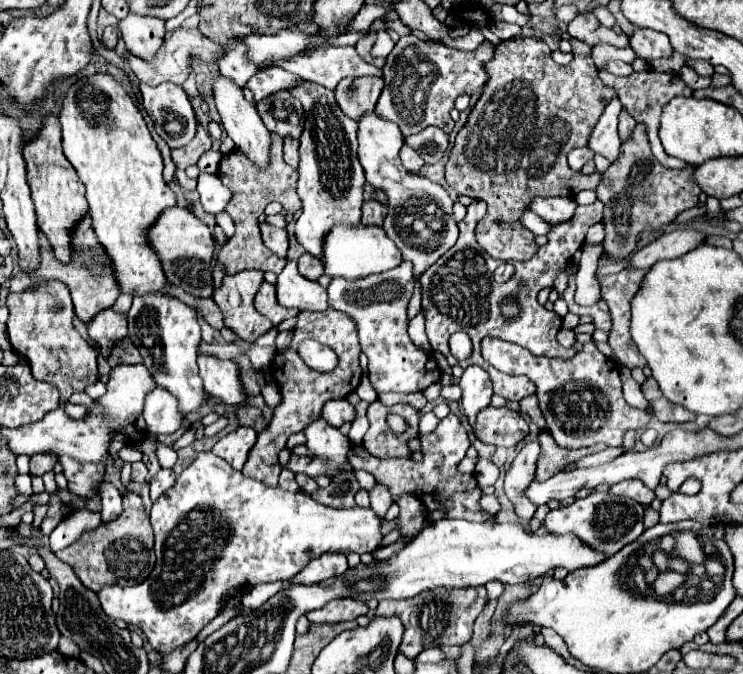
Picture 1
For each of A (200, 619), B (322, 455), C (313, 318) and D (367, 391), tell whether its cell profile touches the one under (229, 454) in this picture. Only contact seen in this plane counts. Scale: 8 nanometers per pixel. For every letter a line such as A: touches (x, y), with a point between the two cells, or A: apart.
A: touches (225, 460)
B: apart
C: touches (249, 451)
D: apart

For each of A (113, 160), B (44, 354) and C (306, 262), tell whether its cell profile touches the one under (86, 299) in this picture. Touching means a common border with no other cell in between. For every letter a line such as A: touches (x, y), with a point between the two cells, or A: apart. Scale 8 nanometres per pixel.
A: touches (105, 250)
B: touches (56, 279)
C: apart

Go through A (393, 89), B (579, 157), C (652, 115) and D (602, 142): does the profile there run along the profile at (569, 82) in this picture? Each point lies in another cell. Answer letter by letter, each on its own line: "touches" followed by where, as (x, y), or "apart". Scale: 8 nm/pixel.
A: touches (486, 68)
B: touches (567, 158)
C: touches (607, 84)
D: touches (606, 106)

